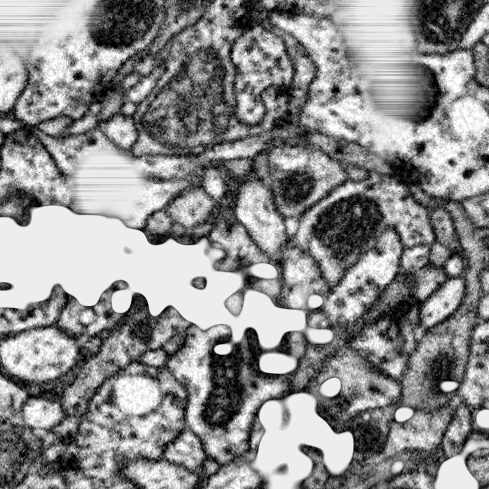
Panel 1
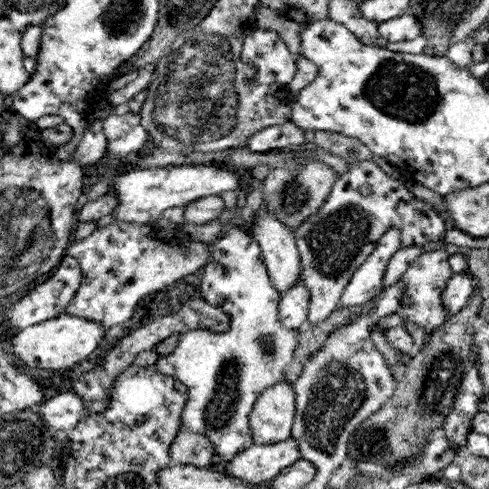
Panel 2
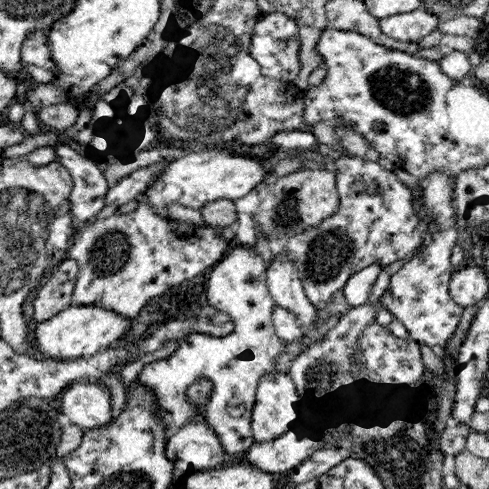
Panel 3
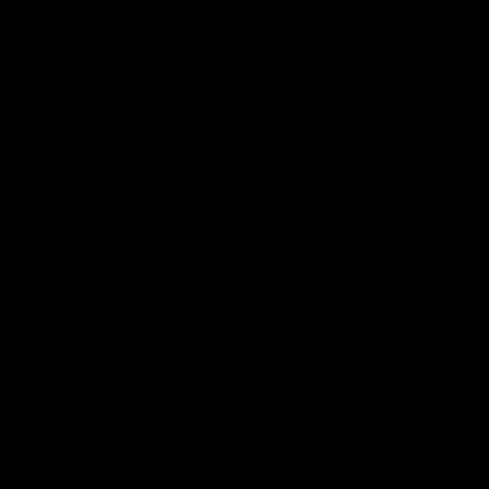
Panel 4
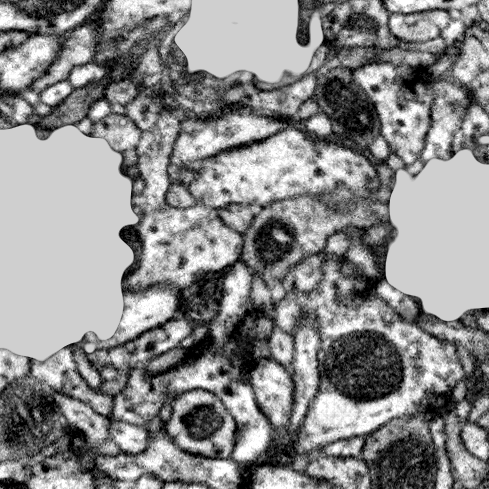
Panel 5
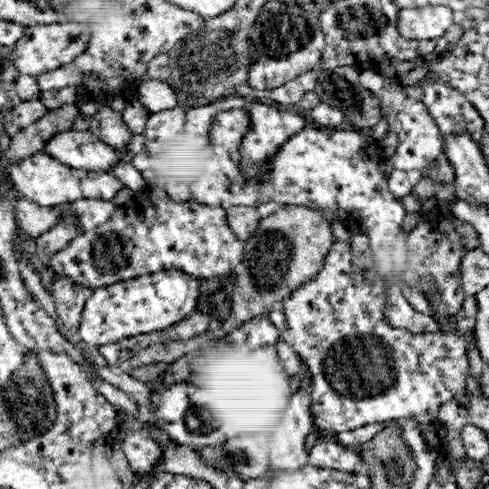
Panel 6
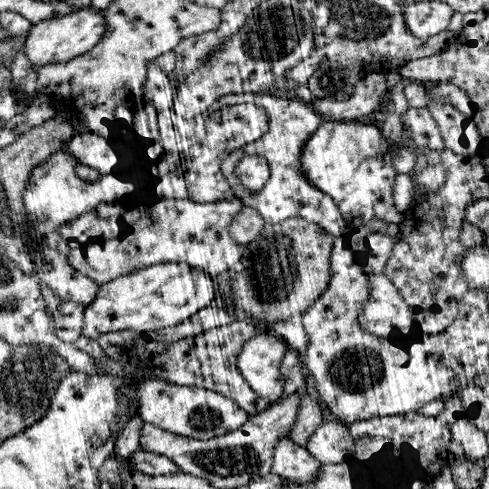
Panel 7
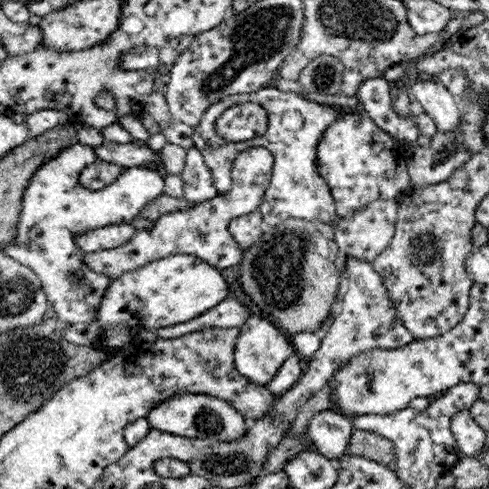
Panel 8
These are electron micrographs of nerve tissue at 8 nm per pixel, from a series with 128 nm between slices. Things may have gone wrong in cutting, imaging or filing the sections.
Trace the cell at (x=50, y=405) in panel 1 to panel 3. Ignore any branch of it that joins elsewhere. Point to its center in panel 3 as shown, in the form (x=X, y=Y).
(x=89, y=405)

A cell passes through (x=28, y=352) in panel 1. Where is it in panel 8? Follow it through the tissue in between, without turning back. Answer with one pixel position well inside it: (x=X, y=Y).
(x=180, y=288)

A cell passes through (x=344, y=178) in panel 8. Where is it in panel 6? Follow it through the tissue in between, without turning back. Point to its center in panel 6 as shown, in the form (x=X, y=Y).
(x=337, y=169)

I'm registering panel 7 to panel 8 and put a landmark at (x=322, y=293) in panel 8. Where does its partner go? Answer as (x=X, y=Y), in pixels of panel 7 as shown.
(x=322, y=293)

